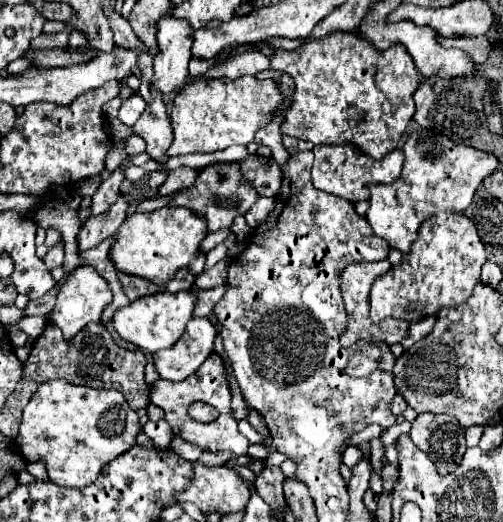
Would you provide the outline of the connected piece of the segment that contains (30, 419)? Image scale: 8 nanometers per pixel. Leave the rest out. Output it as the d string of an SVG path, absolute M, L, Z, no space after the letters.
M64 379L42 383L24 407L20 435L16 439L26 461L42 459L50 481L62 487L86 487L96 481L100 469L114 457L136 445L140 423L116 389L88 389L68 385Z

